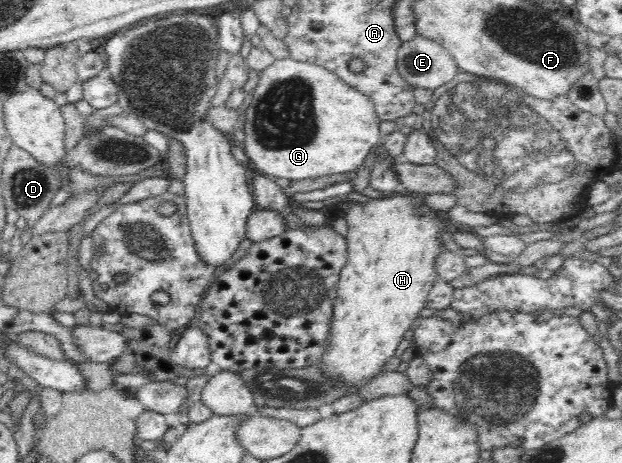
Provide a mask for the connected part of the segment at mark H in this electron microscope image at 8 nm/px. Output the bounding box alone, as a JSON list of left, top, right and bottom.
[318,188,454,387]

